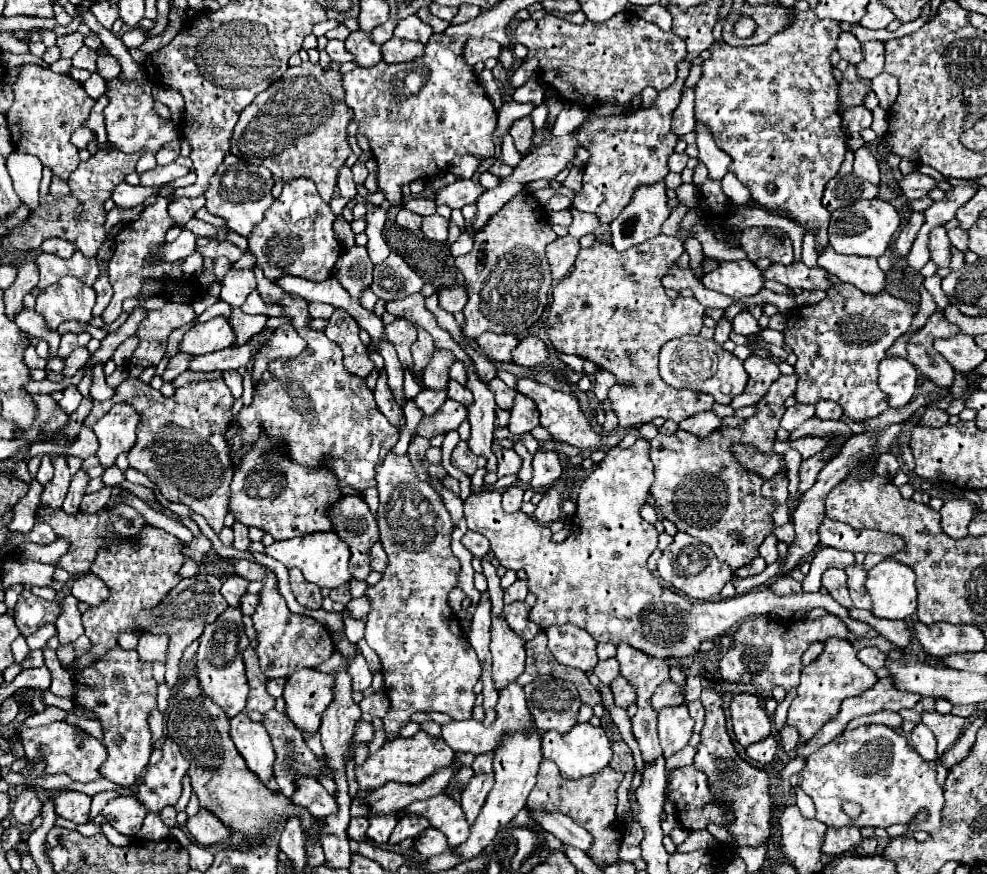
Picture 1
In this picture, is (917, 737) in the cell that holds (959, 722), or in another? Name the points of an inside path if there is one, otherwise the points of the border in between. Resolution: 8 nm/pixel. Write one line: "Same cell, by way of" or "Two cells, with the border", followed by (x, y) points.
Two cells, with the border (922, 722), (933, 732), (933, 735), (936, 739), (936, 754), (938, 758)

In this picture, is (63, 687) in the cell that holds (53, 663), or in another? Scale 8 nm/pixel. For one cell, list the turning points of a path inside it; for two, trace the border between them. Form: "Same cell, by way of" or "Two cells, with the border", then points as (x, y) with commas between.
Same cell, by way of (62, 676)

